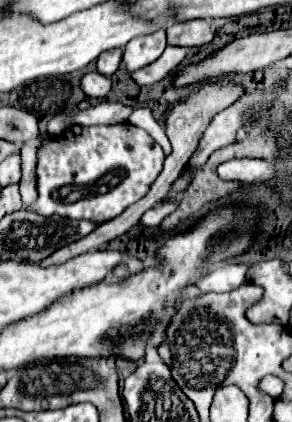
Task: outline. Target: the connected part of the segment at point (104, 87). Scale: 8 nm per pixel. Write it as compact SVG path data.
M98 70L84 74L82 78L82 90L90 98L106 98L106 94L112 90L112 80L100 74Z

